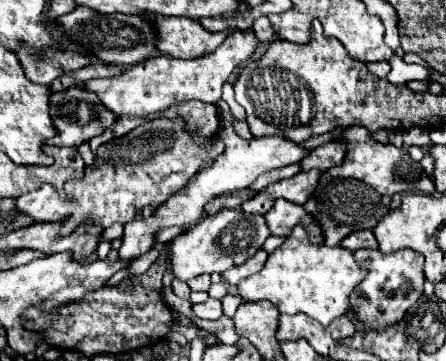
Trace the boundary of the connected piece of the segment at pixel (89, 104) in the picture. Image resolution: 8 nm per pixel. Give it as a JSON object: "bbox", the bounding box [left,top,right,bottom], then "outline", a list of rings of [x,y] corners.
{"bbox":[47,86,115,146],"outline":[[[77,86],[75,90],[65,90],[65,92],[57,92],[51,96],[51,120],[55,122],[55,130],[57,134],[53,138],[47,138],[47,144],[53,146],[79,146],[81,142],[89,140],[91,136],[101,134],[105,128],[113,126],[115,122],[115,114],[111,114],[109,110],[105,110],[105,106],[101,106],[101,102],[95,98],[95,94],[85,92],[79,88],[77,94]]]}

